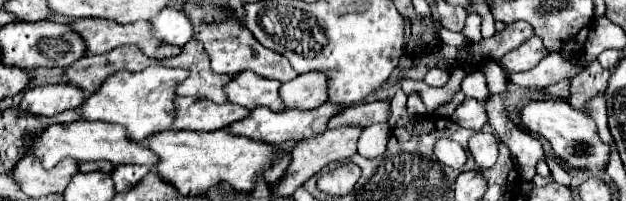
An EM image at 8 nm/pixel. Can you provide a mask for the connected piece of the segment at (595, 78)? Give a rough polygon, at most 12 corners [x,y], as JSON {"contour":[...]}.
{"contour":[[592,61],[574,77],[570,105],[588,113],[590,97],[606,93],[610,71]]}

